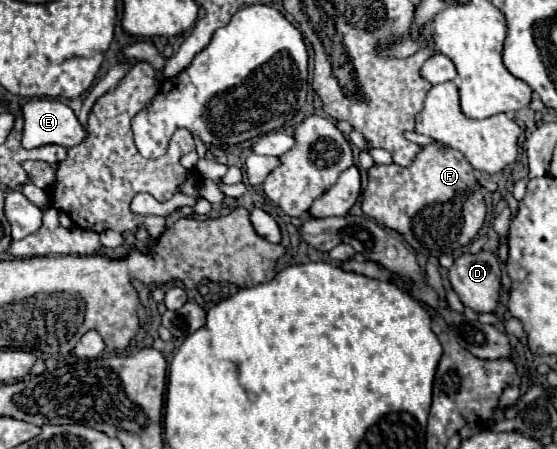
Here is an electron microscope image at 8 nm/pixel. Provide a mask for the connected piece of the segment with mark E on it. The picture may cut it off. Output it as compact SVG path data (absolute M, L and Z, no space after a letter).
M32 99L20 107L20 113L24 117L24 149L36 149L42 145L62 145L70 149L86 135L74 111L62 101Z

